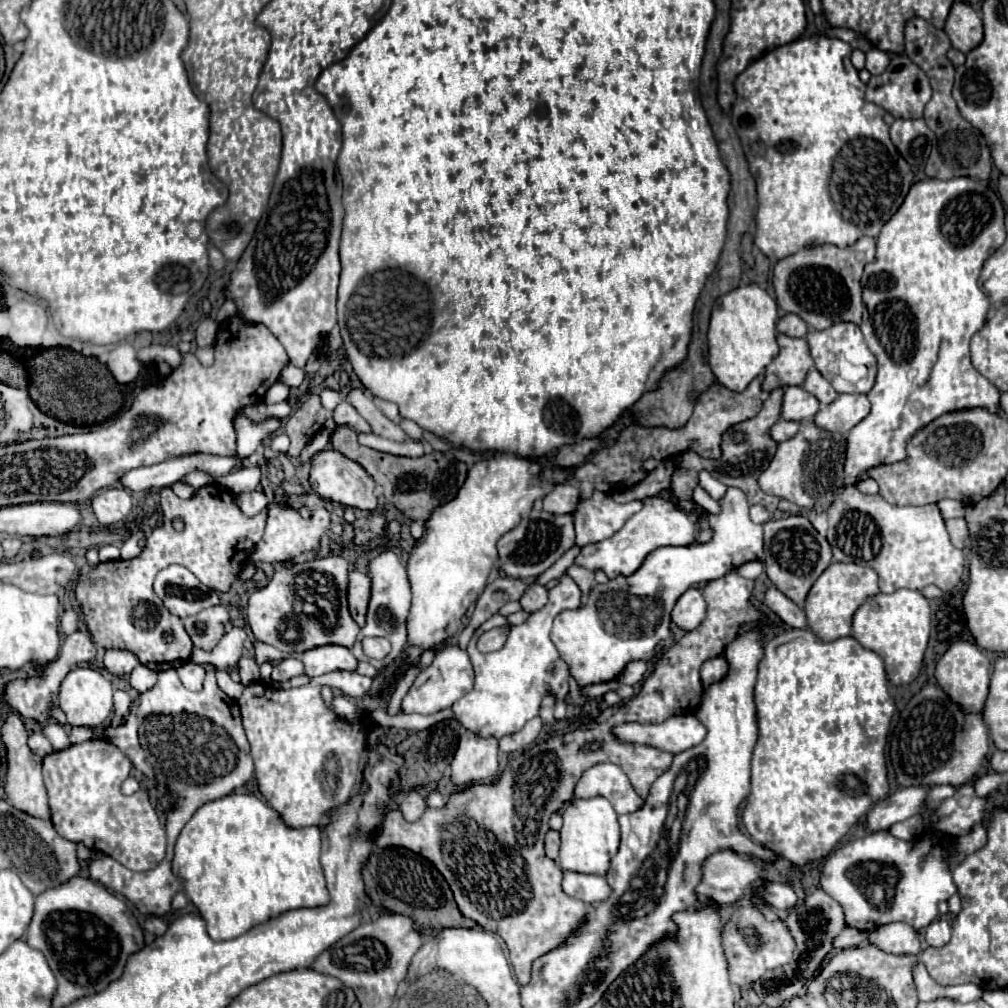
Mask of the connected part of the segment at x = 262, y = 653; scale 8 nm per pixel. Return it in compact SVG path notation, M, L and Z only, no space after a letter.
M255 642L255 660L257 664L263 662L279 662L285 660L287 654L281 654L281 650L273 650L273 646L265 646L261 642Z

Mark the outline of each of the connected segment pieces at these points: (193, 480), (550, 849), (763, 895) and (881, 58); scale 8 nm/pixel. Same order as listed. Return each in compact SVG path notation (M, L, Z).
M195 470L195 472L185 474L181 482L191 484L193 488L197 488L197 490L199 490L199 488L203 488L203 486L207 486L207 484L213 484L213 478L211 478L207 472L203 472L203 470Z
M549 830L547 836L545 836L545 852L547 852L547 856L549 856L551 860L557 860L557 858L559 858L559 844L561 844L559 832Z
M769 882L765 888L759 890L759 898L779 910L791 910L797 904L797 894L791 890L791 886L781 882Z
M871 48L867 52L867 64L865 68L875 76L875 74L881 74L889 64L889 54L885 54L883 50L877 50L877 48Z

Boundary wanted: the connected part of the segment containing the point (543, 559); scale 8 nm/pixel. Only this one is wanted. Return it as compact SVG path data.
M531 510L531 514L523 518L517 528L507 532L497 542L499 568L509 578L525 578L525 580L535 578L541 572L545 572L551 564L555 564L573 546L575 546L575 532L571 514L551 514L545 510Z

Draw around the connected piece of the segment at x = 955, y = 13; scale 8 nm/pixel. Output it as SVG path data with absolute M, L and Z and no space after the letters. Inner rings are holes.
M955 2L951 6L945 32L951 40L951 46L963 54L971 52L983 42L983 22L979 14L965 2Z

